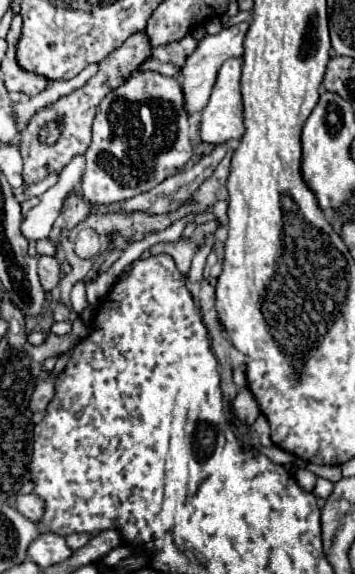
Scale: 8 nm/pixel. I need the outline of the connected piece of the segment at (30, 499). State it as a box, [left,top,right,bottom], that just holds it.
[16,492,44,520]

